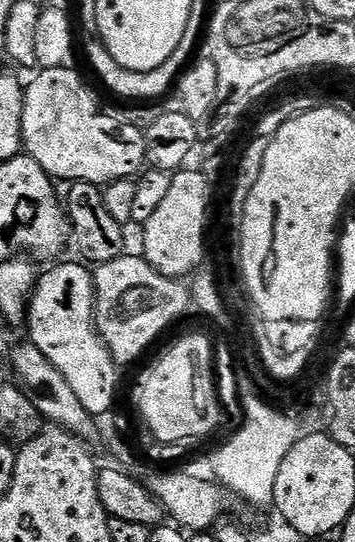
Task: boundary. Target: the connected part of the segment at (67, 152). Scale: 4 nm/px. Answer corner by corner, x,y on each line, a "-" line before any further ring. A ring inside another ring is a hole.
70,66
56,69
41,69
31,84
25,85
24,98
24,145
25,155
30,156
55,181
83,180
89,184
105,186
115,184
118,180
128,180
137,177
147,167
146,137
141,127
134,124
125,124
114,116
109,116
98,105
94,92
82,81
78,72
73,72

